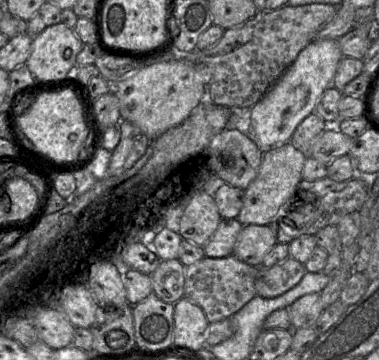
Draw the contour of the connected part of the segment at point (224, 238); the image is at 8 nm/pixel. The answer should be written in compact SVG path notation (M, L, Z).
M221 218L216 231L203 246L204 255L210 258L233 255L236 241L243 226L237 218Z

